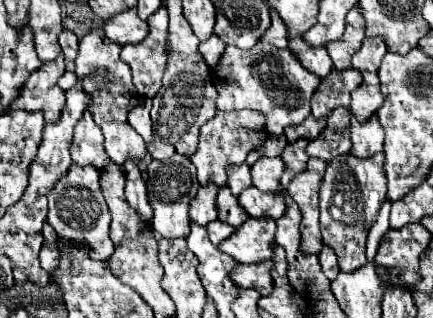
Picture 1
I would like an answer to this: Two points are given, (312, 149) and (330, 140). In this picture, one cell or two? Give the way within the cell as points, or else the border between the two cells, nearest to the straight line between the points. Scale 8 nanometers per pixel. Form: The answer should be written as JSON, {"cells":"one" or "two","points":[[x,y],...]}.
{"cells":"one","points":[[321,147]]}

